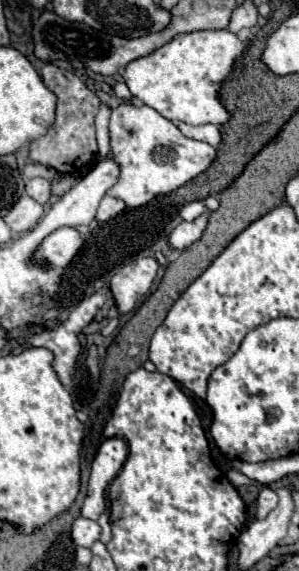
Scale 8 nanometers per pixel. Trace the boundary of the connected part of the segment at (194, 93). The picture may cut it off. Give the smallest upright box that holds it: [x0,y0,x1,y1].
[123,29,249,125]

